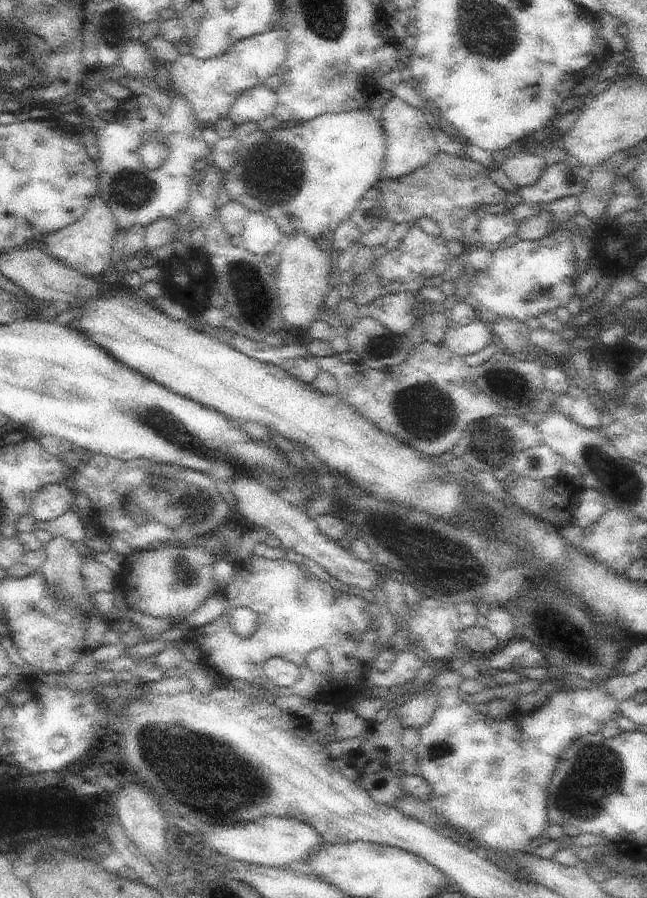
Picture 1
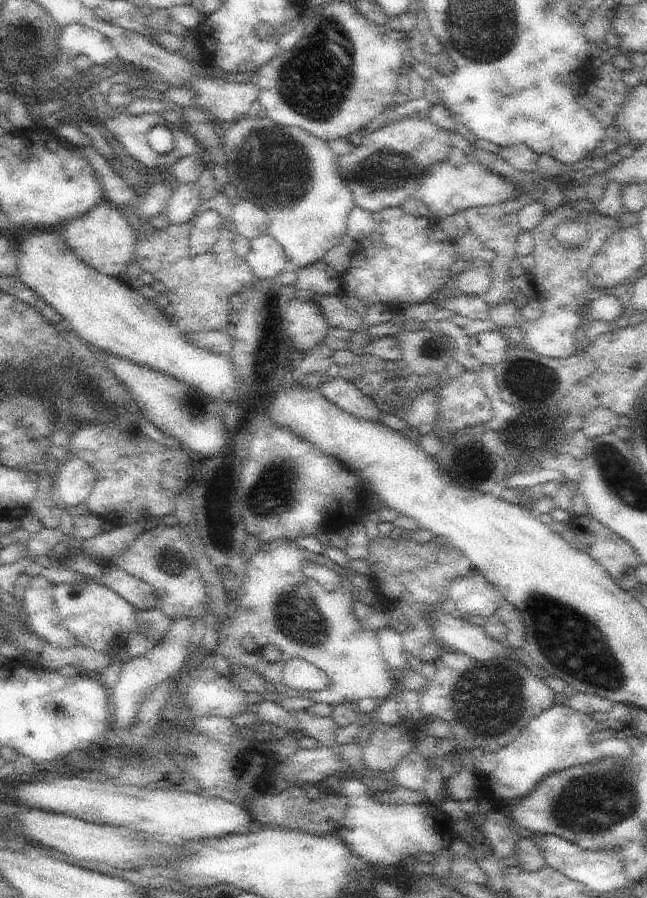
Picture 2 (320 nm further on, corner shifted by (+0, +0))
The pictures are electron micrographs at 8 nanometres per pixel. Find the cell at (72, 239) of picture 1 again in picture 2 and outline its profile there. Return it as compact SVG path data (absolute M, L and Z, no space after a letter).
M112 201L100 202L86 214L75 218L65 227L64 238L70 248L101 273L125 278L126 266L137 257L137 225Z

